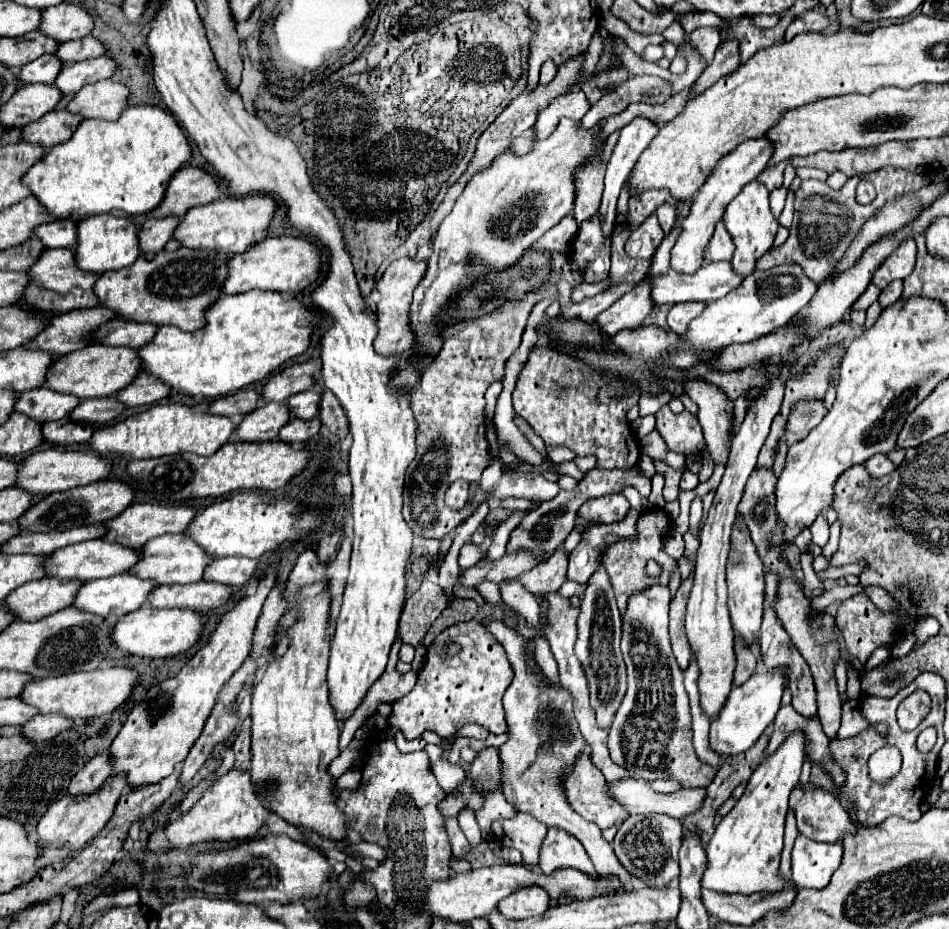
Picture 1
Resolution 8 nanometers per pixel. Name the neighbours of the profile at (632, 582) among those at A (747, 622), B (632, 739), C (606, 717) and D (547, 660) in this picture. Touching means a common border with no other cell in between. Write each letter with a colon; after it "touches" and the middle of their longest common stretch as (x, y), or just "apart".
A: apart
B: touches (641, 591)
C: touches (613, 589)
D: apart

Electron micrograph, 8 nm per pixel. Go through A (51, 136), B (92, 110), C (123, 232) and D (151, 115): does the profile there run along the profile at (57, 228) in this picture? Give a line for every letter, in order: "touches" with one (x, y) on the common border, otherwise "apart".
A: apart
B: apart
C: touches (75, 235)
D: touches (64, 220)

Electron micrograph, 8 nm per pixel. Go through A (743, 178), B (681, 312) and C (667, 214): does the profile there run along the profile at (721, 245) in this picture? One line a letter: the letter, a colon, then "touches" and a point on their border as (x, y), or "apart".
A: touches (708, 241)
B: apart
C: apart

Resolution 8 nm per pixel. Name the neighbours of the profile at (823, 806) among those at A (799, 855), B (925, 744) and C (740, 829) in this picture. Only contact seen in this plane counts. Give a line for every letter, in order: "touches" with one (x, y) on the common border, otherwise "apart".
A: touches (819, 841)
B: apart
C: touches (790, 794)

